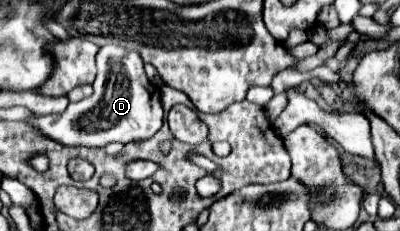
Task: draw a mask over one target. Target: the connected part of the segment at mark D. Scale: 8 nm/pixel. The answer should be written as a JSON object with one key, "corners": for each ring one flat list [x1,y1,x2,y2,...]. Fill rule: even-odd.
{"corners":[[104,46,96,56,96,66,98,76,90,98,70,104,62,114,30,116,26,118,26,124,64,146,106,148,110,142,128,144,152,138,162,126,162,102,160,90,146,78,142,58,136,52,126,52,118,46]]}

